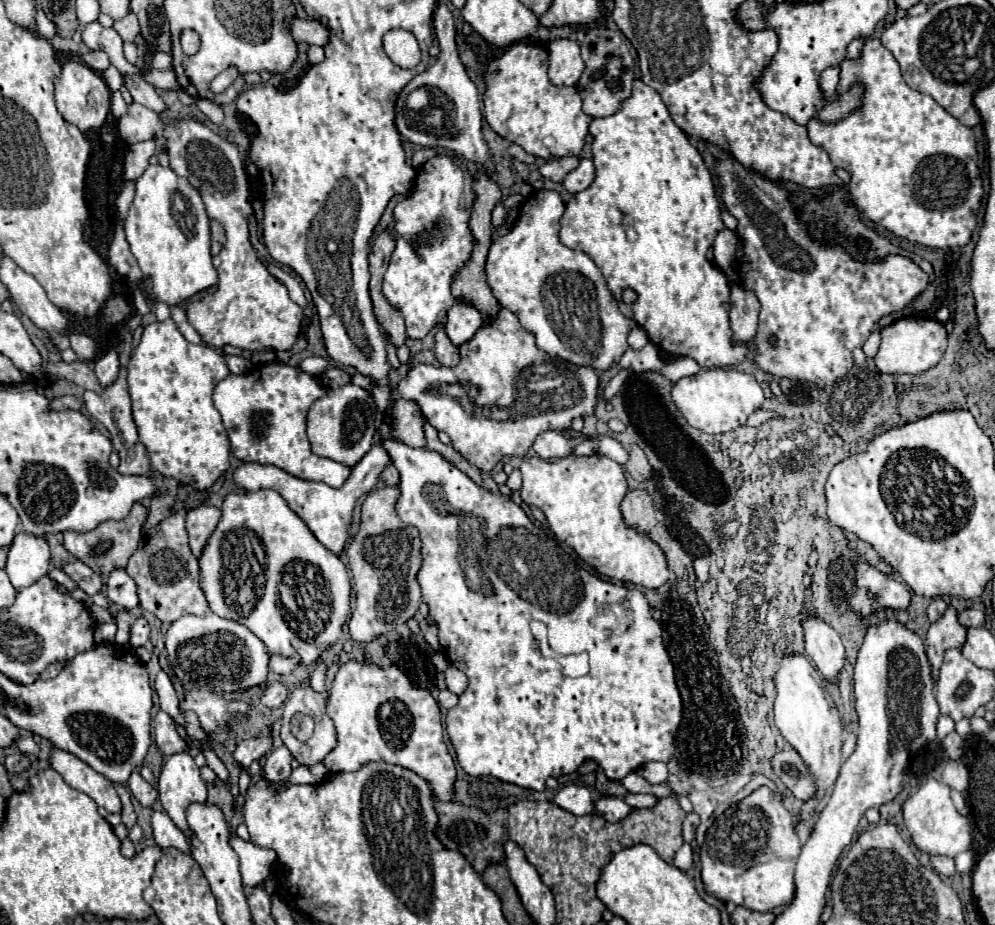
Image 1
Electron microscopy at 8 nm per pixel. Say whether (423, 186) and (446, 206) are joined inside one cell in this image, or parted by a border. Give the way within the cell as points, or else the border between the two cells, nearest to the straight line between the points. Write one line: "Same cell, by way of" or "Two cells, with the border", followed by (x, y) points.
Same cell, by way of (449, 187), (455, 199)

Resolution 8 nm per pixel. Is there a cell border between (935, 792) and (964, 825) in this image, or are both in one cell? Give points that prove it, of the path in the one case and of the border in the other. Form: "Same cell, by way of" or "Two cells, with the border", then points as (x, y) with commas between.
Same cell, by way of (949, 811)

